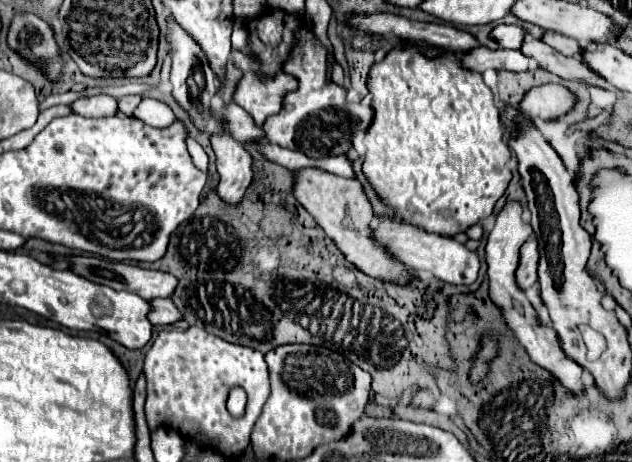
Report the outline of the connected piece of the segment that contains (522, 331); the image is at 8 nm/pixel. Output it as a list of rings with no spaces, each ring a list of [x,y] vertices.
[[[507,202],[507,206],[497,214],[497,222],[487,238],[487,264],[489,264],[489,296],[491,300],[499,306],[505,324],[513,330],[517,342],[527,350],[529,358],[539,364],[541,368],[545,368],[547,372],[551,372],[561,384],[563,388],[567,388],[567,392],[571,392],[573,396],[583,396],[585,384],[583,384],[583,368],[579,364],[575,364],[573,360],[569,360],[567,356],[563,356],[559,344],[557,344],[557,336],[555,330],[549,328],[547,324],[543,324],[535,312],[535,308],[529,304],[525,292],[517,286],[515,282],[515,270],[519,264],[519,248],[525,244],[525,240],[531,236],[531,226],[523,224],[521,220],[521,206],[519,202]]]

